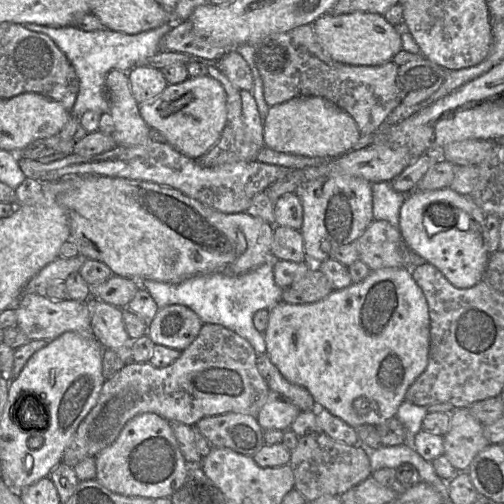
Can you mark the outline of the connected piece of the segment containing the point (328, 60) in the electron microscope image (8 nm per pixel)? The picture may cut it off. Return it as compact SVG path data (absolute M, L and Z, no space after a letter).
M312 24L272 34L254 48L264 99L269 107L299 96L319 96L346 111L360 133L368 135L381 130L388 115L401 103L396 82L399 66L393 61L378 66L334 61L324 50Z

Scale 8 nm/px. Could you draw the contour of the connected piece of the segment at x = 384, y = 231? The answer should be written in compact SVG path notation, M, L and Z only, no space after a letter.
M373 220L356 240L359 260L371 271L381 268L411 268L411 250L399 229L385 220Z

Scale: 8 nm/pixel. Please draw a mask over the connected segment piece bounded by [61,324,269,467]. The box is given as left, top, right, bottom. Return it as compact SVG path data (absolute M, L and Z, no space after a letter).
M203 324L194 341L170 365L157 368L149 362L126 363L121 370L105 380L96 405L78 425L61 463L74 467L85 458L96 457L116 440L130 419L143 413L155 413L170 422L189 426L194 426L203 417L228 412L256 417L269 393L268 385L257 369L256 358L257 354L251 344L234 331L218 324Z

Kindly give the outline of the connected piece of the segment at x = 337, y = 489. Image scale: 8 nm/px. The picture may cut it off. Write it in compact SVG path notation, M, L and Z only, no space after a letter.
M324 432L299 437L288 463L294 474L294 487L307 502L323 495L340 496L371 476L369 450L362 445L347 445Z

